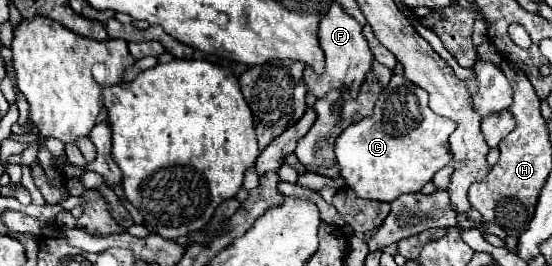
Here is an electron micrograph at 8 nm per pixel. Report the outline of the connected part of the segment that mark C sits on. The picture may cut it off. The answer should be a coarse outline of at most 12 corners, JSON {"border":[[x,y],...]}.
{"border":[[394,74],[334,152],[356,196],[394,202],[450,164],[456,124]]}

